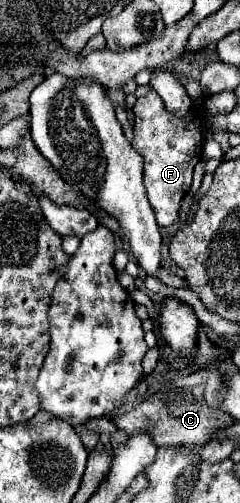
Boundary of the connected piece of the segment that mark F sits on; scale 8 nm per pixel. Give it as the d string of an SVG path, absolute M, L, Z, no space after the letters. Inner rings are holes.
M149 89L149 93L145 97L139 97L135 107L133 107L133 113L135 113L135 123L133 123L133 149L141 153L143 161L145 161L145 167L143 167L143 185L147 189L147 197L149 197L149 203L155 211L155 217L157 217L157 223L159 227L167 227L171 225L177 215L179 215L179 203L181 199L189 193L191 189L191 175L193 175L193 167L201 161L201 147L203 147L203 127L201 123L181 123L181 117L175 117L171 115L165 107L163 107L163 101L161 97Z

